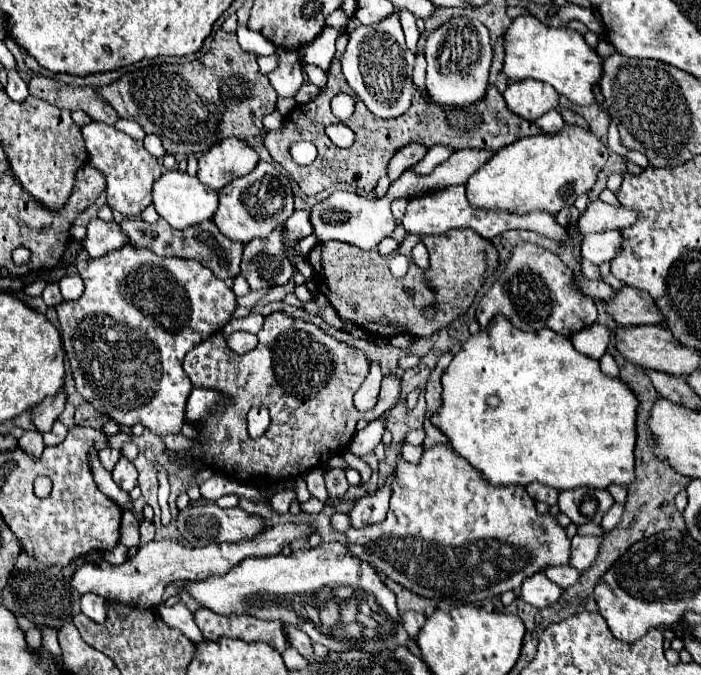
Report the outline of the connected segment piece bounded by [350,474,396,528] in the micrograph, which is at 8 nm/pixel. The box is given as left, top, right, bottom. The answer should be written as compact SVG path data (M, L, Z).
M390 474L382 488L378 488L376 492L372 492L368 496L358 498L354 510L350 512L350 520L352 520L354 528L366 528L366 526L378 524L386 518L394 478L396 478L396 474Z

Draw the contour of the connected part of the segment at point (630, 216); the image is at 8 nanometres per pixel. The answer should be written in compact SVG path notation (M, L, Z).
M602 200L592 202L578 218L578 230L582 236L598 234L606 230L624 230L636 222L636 212L626 208L614 208Z

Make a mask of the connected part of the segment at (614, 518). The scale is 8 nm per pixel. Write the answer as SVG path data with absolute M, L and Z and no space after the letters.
M616 502L616 504L604 514L604 520L602 520L604 532L610 532L610 530L614 530L614 526L618 526L618 518L622 518L622 510L624 510L624 506Z

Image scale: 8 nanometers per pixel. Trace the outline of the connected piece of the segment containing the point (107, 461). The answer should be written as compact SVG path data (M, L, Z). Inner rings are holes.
M106 448L106 452L100 452L100 454L98 454L98 458L100 458L102 466L104 466L108 472L112 472L112 470L114 470L114 466L116 466L116 462L118 462L118 458L120 458L120 450Z

